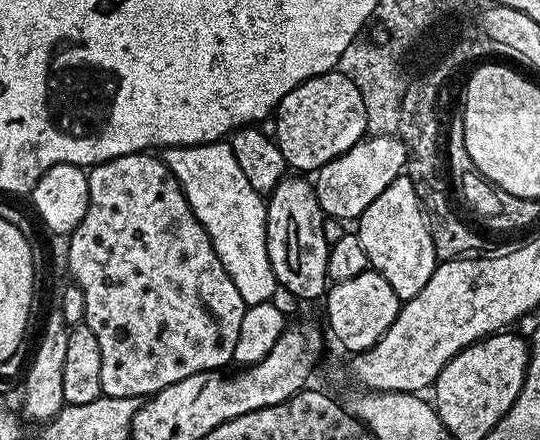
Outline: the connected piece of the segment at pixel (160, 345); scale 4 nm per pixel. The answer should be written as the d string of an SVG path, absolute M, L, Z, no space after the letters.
M146 151L146 152L135 152L135 153L134 153L134 154L126 154L126 155L125 155L125 156L119 156L119 157L118 157L118 158L114 158L114 159L113 159L113 160L107 160L107 161L106 161L106 162L105 162L105 163L104 163L104 164L94 164L94 165L91 165L91 167L89 167L89 168L88 168L88 169L87 169L87 174L88 174L88 205L87 205L87 206L86 206L86 214L85 214L85 215L84 215L84 217L83 217L83 218L82 218L82 222L78 222L78 226L77 226L77 227L76 227L76 228L75 228L75 230L73 230L73 231L72 231L72 233L70 233L70 235L69 235L69 236L68 236L68 237L67 237L67 240L66 240L66 243L67 243L67 248L68 248L68 262L67 262L67 267L66 267L66 272L67 272L67 274L68 274L68 273L69 273L69 274L70 274L70 275L72 275L72 276L70 276L70 277L71 277L71 279L72 279L72 280L73 280L73 281L74 281L74 283L75 283L75 284L77 284L77 285L78 285L78 287L80 287L80 288L81 288L81 290L82 290L82 296L83 296L83 298L85 298L85 308L84 308L84 318L83 318L83 321L82 321L82 322L83 322L83 324L84 324L84 325L86 325L86 326L87 326L87 327L88 327L88 328L89 328L89 330L90 330L90 331L91 331L91 332L92 332L92 333L94 333L94 338L98 338L98 350L102 350L102 386L101 386L101 387L100 387L100 390L101 390L101 393L103 393L103 395L105 395L105 396L113 396L113 397L114 397L114 398L134 398L134 397L135 397L135 396L138 396L138 397L141 397L141 398L147 398L147 397L149 397L149 396L154 396L154 395L156 395L156 393L157 393L157 392L161 392L161 390L162 390L162 389L164 389L164 388L165 388L165 387L166 387L166 386L174 386L174 385L175 385L175 384L177 384L177 383L178 383L178 382L182 382L182 378L190 378L190 374L198 374L198 373L199 373L199 372L214 372L214 371L217 371L217 370L224 370L224 369L227 369L227 368L228 368L228 367L229 367L229 365L231 365L231 364L232 364L232 363L233 363L233 359L232 359L232 355L233 355L233 354L234 354L234 346L238 346L238 330L242 330L242 318L243 318L243 317L244 317L244 309L245 309L245 307L246 307L246 305L244 305L244 303L243 303L243 302L242 302L242 294L238 294L238 286L234 286L234 282L233 282L233 281L232 281L232 279L231 279L231 278L230 278L230 274L226 274L226 270L225 270L225 269L224 269L224 267L223 267L223 266L222 266L222 262L221 262L221 261L220 261L220 259L219 259L219 258L218 258L218 254L217 254L217 253L216 253L216 251L215 251L215 250L214 250L214 246L213 246L213 245L212 245L212 243L211 243L211 242L210 242L210 238L209 238L209 237L208 237L208 235L207 235L207 234L206 234L206 230L205 230L205 229L204 229L204 228L203 228L203 226L201 226L201 224L200 224L200 223L199 223L199 222L198 222L198 218L197 218L197 217L196 217L196 216L195 216L195 215L194 215L194 213L193 213L193 212L192 212L192 211L191 211L191 210L190 210L190 206L189 206L189 205L188 205L188 199L187 199L187 198L186 198L186 197L185 197L185 196L184 196L184 191L183 191L183 190L182 190L182 186L181 186L181 185L180 185L180 183L179 183L179 182L178 182L178 178L174 178L174 174L173 174L173 173L172 173L172 172L171 172L171 171L170 171L170 169L169 169L169 168L167 168L167 167L166 167L166 165L164 165L164 162L163 162L163 159L161 159L161 157L160 157L160 156L159 156L159 155L156 155L156 154L153 154L153 153L152 153L152 152L151 152L151 151Z

